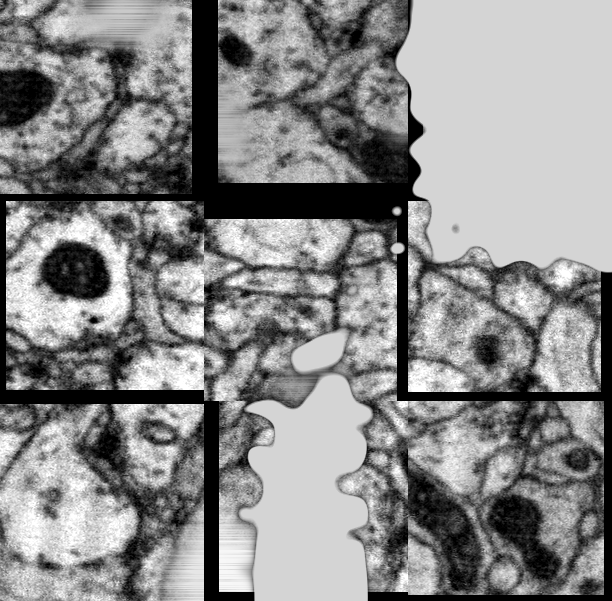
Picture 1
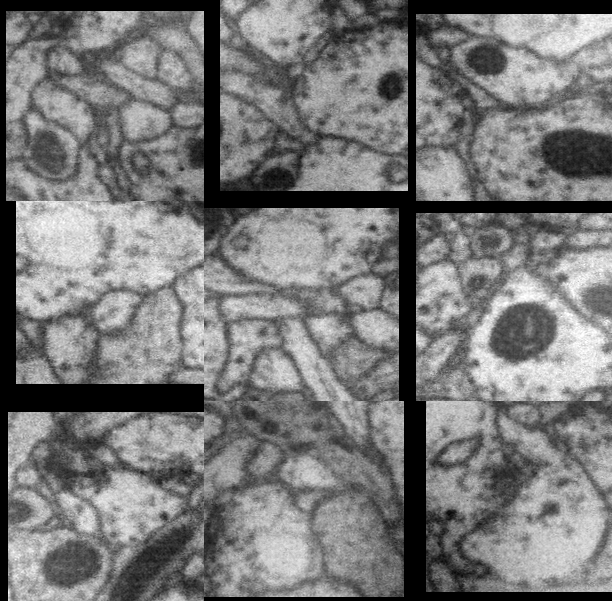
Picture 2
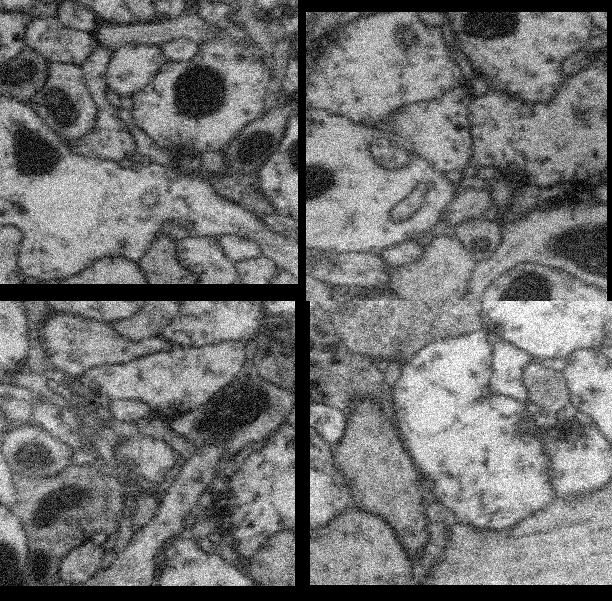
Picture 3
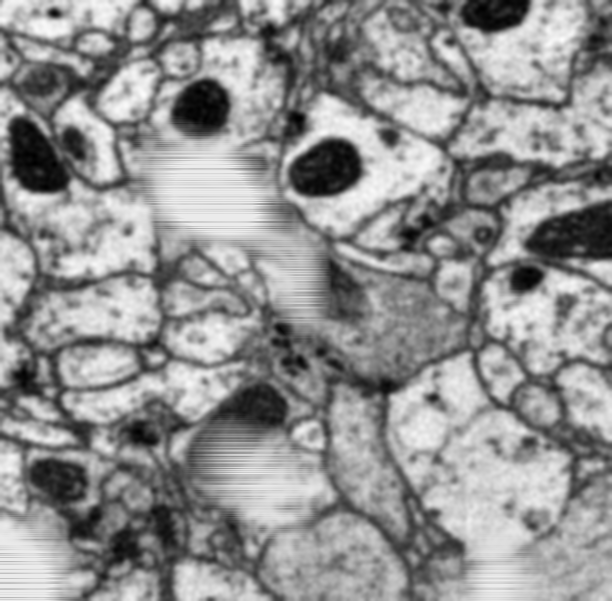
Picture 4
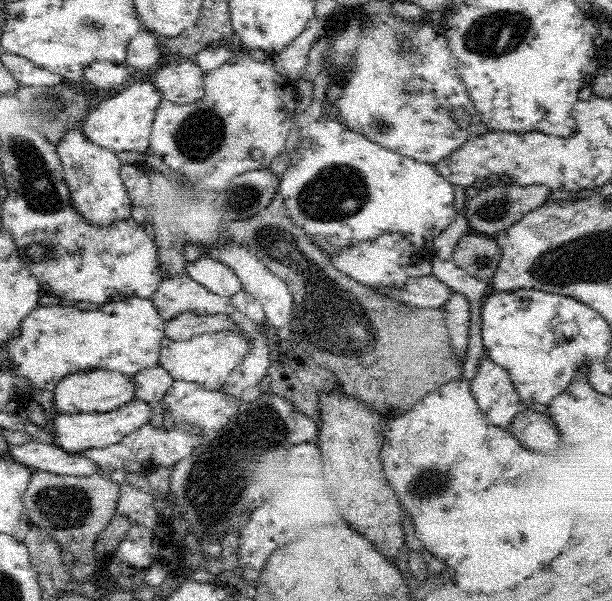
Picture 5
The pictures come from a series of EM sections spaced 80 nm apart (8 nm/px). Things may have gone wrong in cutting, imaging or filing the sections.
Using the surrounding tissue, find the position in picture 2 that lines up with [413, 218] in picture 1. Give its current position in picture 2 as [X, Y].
[182, 243]

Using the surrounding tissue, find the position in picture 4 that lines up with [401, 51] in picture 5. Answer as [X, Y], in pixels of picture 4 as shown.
[399, 25]

